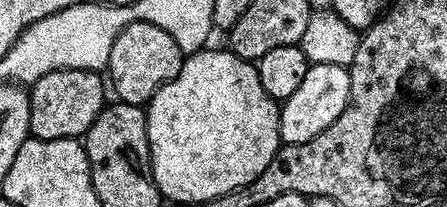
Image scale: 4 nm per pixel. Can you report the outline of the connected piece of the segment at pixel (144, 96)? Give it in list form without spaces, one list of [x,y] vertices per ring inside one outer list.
[[[141,21],[130,23],[130,27],[122,30],[118,39],[114,39],[114,47],[110,47],[106,73],[110,78],[111,92],[113,89],[123,104],[147,106],[152,96],[170,79],[174,79],[174,75],[178,75],[184,58],[185,54],[180,52],[178,43],[174,43],[174,39],[170,39],[162,27]]]

